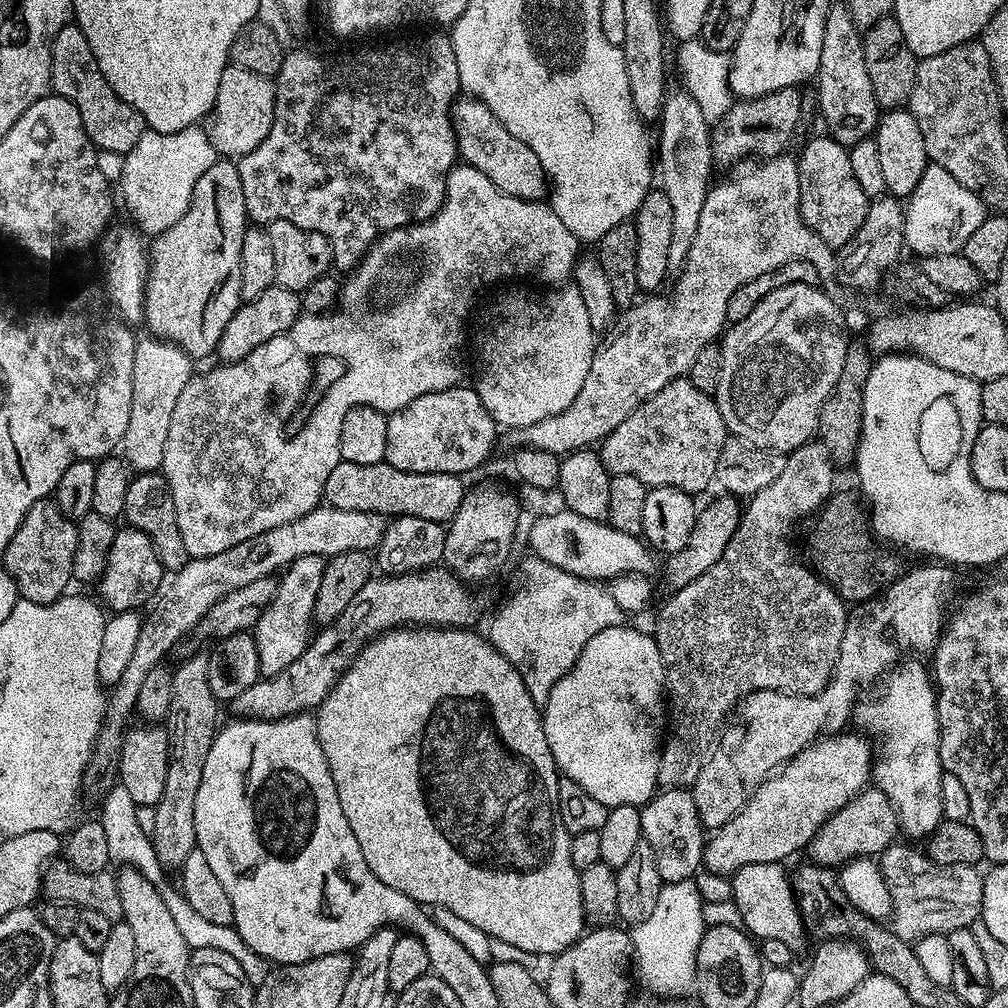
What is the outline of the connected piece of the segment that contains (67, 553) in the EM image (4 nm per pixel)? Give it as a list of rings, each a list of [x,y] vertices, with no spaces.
[[[51,499],[39,500],[30,506],[14,538],[10,538],[10,546],[6,546],[2,554],[2,562],[10,578],[14,578],[17,593],[23,599],[49,604],[65,595],[69,591],[68,584],[73,583],[72,567],[77,546],[76,524],[66,519]]]

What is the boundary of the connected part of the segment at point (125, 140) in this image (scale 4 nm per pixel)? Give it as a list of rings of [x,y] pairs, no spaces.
[[[74,22],[65,24],[52,43],[51,91],[78,106],[82,126],[90,142],[101,153],[128,152],[146,130],[142,114],[138,114],[138,110],[134,110],[130,102],[122,102],[122,98],[114,94],[110,82],[106,82],[102,70],[98,70],[94,50],[90,50],[90,42],[86,42],[86,34],[82,34],[82,30]]]

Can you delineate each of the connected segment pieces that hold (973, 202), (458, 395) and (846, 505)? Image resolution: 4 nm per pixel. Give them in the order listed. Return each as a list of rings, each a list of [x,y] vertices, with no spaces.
[[[929,163],[921,181],[907,197],[904,210],[904,243],[907,251],[917,252],[917,257],[954,254],[963,249],[964,244],[982,226],[986,215],[986,205],[975,196],[950,170]]]
[[[457,386],[438,390],[437,392],[427,392],[422,394],[422,398],[414,398],[402,410],[391,413],[388,416],[386,426],[386,454],[385,461],[398,470],[407,472],[421,472],[422,474],[454,474],[460,476],[464,472],[472,472],[475,468],[480,468],[492,456],[492,451],[496,448],[496,432],[498,425],[494,418],[482,406],[482,398],[478,398],[475,387]]]
[[[838,490],[829,497],[813,519],[815,522],[806,540],[811,567],[836,588],[848,604],[872,600],[900,575],[897,560],[876,548],[865,509],[862,510],[863,501],[853,492]]]

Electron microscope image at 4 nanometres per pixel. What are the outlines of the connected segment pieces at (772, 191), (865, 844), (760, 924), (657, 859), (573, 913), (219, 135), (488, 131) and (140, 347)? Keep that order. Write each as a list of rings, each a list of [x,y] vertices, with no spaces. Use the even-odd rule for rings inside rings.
[[[792,154],[769,156],[759,162],[745,163],[735,172],[736,176],[709,187],[694,246],[690,246],[688,261],[677,279],[680,280],[676,284],[677,300],[672,305],[656,304],[652,308],[653,342],[672,352],[684,352],[684,356],[652,356],[648,360],[648,308],[637,303],[628,316],[628,325],[620,332],[620,344],[612,340],[605,348],[604,345],[597,347],[590,374],[586,374],[578,398],[574,398],[562,414],[554,414],[554,418],[515,429],[517,445],[546,450],[561,458],[599,445],[615,428],[622,426],[642,402],[642,395],[632,385],[632,376],[640,380],[649,376],[656,386],[683,377],[692,367],[696,353],[725,331],[726,306],[730,306],[730,298],[738,286],[746,286],[746,282],[770,274],[791,260],[810,262],[814,270],[818,270],[821,281],[836,280],[838,260],[833,249],[806,226],[800,213],[797,157]]]
[[[869,786],[830,818],[826,818],[826,822],[808,843],[806,856],[813,864],[835,869],[860,857],[879,857],[900,835],[900,819],[890,798],[886,798],[880,788]]]
[[[758,862],[742,866],[742,870],[732,873],[732,901],[742,914],[742,925],[757,941],[778,938],[793,950],[800,950],[806,941],[803,919],[800,917],[796,897],[793,896],[789,873],[784,873],[785,865],[774,862]]]
[[[668,788],[653,795],[640,808],[642,818],[643,843],[654,850],[654,862],[658,866],[661,881],[666,884],[691,880],[701,871],[704,862],[706,829],[698,818],[698,806],[687,788]]]
[[[405,626],[371,640],[321,702],[314,716],[316,733],[338,790],[338,802],[342,802],[342,814],[346,814],[346,822],[350,822],[354,838],[358,838],[366,866],[378,874],[378,879],[421,906],[446,906],[446,910],[458,914],[458,918],[470,922],[470,926],[478,926],[478,930],[485,932],[493,941],[501,940],[518,946],[520,950],[532,952],[536,958],[555,958],[586,931],[580,874],[570,858],[572,836],[566,826],[562,826],[562,814],[558,810],[562,776],[546,742],[541,709],[534,698],[530,698],[530,690],[526,690],[526,682],[522,682],[522,674],[514,670],[491,640],[472,631],[476,630],[471,627]]]
[[[229,62],[222,70],[222,78],[218,82],[216,106],[210,113],[212,128],[207,129],[210,142],[215,146],[217,153],[224,158],[239,158],[250,154],[270,134],[270,126],[274,122],[274,106],[276,105],[276,85],[269,77],[254,74],[254,70],[242,70],[242,66]]]
[[[475,98],[457,99],[452,108],[452,125],[456,135],[458,156],[465,164],[482,170],[498,190],[523,200],[543,201],[549,195],[550,185],[548,173],[544,171],[542,162],[538,162],[538,154],[526,146],[491,112],[481,100]]]
[[[155,338],[137,339],[134,350],[134,394],[130,402],[130,422],[126,425],[126,434],[122,441],[122,456],[133,473],[160,472],[164,466],[166,437],[170,435],[170,422],[174,415],[174,406],[178,403],[178,394],[186,390],[191,382],[194,369],[193,357],[188,356],[178,345],[167,340]]]

